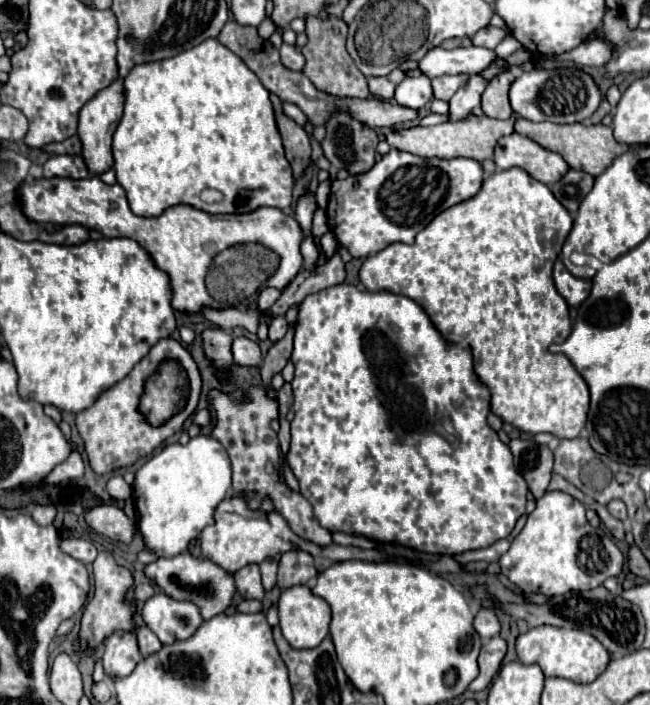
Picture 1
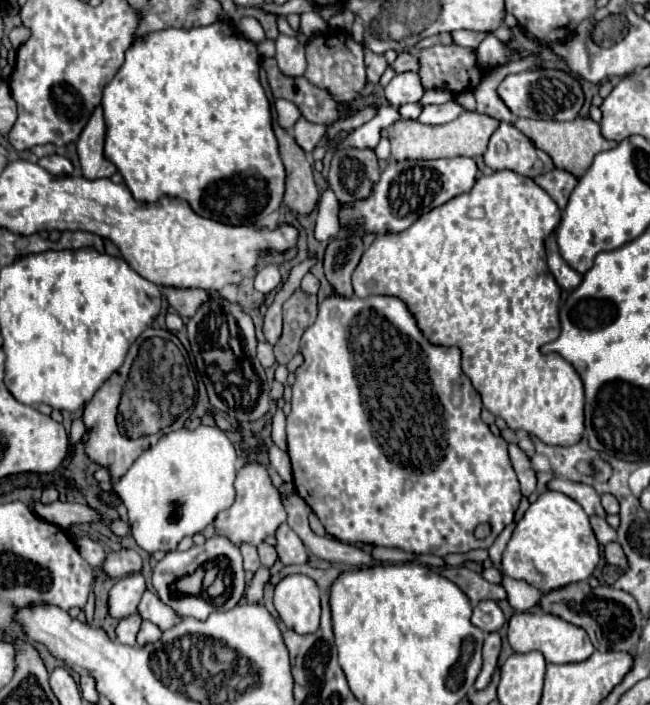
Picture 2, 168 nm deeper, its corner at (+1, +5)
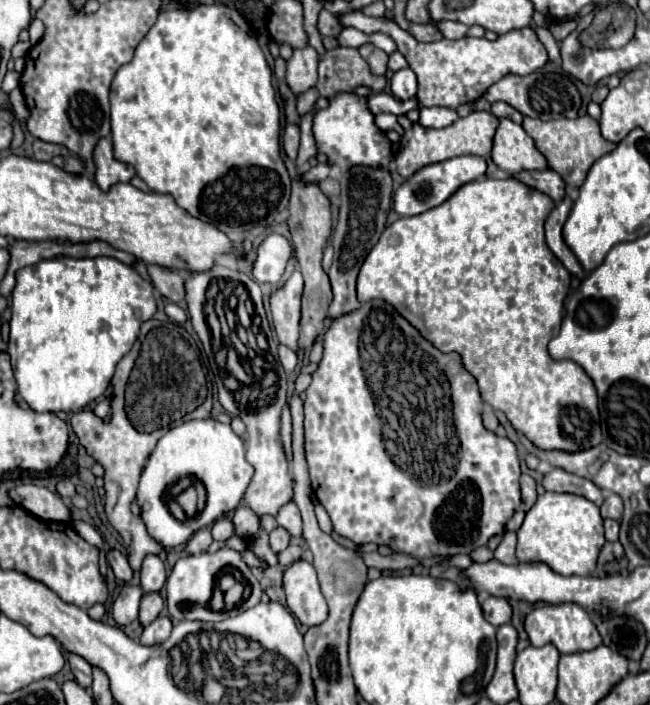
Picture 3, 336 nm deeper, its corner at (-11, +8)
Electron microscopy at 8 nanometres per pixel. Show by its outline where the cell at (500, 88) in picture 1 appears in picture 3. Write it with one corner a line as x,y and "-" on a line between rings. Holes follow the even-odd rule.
494,102
492,104
492,114
498,116
498,118
510,118
512,122
522,124
522,114
516,108
512,108
510,104
506,104
506,102

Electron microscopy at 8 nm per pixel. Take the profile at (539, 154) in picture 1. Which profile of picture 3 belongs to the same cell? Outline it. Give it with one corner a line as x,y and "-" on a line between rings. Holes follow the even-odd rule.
500,118
500,126
494,136
492,160
510,176
524,170
548,170
548,160
536,148
534,140
520,124
514,124
508,118

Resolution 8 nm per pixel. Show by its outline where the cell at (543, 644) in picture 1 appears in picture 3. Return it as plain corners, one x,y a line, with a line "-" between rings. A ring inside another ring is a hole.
556,604
556,606
538,606
534,608
526,620
524,620
524,630
530,638
532,646
546,646
554,644
560,654
576,654
576,652
586,652
594,650
602,644
600,634
596,632
596,626
592,624
588,612
578,606
578,604

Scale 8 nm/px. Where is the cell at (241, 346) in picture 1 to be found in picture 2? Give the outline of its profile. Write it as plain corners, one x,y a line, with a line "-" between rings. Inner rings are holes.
258,343
258,359
260,359
260,363
262,363
264,367
272,367
272,365
276,363
270,343

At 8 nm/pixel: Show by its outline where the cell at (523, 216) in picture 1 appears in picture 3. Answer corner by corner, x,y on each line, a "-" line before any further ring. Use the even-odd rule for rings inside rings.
512,176
502,178
502,180
478,178
474,182
468,182
454,196
450,196
444,204
440,204
440,206
436,206
436,208
432,208
428,212
422,212
418,216
400,218
400,220
392,222
382,232
378,244
370,250
368,258
364,260
364,264
360,268
360,274
358,274
358,300
368,302
368,300
374,300
374,298
382,298
382,300
390,302
436,348
440,348
442,352
460,352
466,370
472,372
472,376
476,376
476,380
478,380
480,394
482,394
484,402
490,404
494,410
502,410
508,416
510,424
518,432
526,434
538,448
576,452
580,448
592,448
592,446
600,444
602,434
600,434
598,398
596,398
596,388
594,388
592,378
584,372
584,368
580,368
572,360
554,360
554,358
550,358
548,348
546,348
548,340
552,340
560,332
564,298
566,298
568,288
570,288
570,272
560,264
560,260
556,260
556,256
552,254
552,250
548,248
548,244
544,240
544,222
546,222
548,214
554,210
554,206
556,204
548,194
544,194
540,190
534,190
534,188
526,186
524,182
520,182
518,178
512,178

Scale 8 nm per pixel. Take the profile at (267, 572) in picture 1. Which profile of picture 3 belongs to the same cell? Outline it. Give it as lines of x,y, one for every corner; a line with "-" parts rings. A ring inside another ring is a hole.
276,528
274,532
270,532
270,546
274,554
284,552
288,548
288,542
290,542
290,536
288,532
284,532
284,528

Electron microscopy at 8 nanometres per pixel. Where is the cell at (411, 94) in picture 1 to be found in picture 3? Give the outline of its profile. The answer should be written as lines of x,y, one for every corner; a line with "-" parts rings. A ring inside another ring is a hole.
410,68
398,70
398,72
392,76
390,86
392,86
394,98
398,98
398,100
402,100
402,102
414,98
416,92
418,92
418,80
416,80
416,74
414,74

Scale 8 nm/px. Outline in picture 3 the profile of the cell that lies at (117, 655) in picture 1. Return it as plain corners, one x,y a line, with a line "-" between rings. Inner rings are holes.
158,592
144,594
142,604
140,604
140,624
148,626
152,620
158,618
158,614
160,614
162,608
164,608
164,600
160,598

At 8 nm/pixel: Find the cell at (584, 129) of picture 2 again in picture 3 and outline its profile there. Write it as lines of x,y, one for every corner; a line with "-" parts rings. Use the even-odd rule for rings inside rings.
588,114
586,116
578,116
574,120
568,120
568,118
560,118
560,120
538,120
538,118
528,118
524,116
524,122
522,122
524,130
534,138
538,150
546,156
548,160
548,166
552,170
556,170
568,188
580,188
588,176
588,170
590,166
604,154
612,152
616,148
614,142
608,142
602,138
600,134
600,124
598,120
590,118

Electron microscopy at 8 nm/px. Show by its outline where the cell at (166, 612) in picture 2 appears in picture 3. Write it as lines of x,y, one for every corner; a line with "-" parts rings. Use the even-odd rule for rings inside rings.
146,556
142,564
142,590
144,592
160,592
166,582
164,564
158,556

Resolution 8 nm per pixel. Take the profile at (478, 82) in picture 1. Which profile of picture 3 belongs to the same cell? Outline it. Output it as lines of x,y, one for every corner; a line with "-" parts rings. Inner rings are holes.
432,106
420,110
420,124
426,128
446,128
458,120
458,112
446,106

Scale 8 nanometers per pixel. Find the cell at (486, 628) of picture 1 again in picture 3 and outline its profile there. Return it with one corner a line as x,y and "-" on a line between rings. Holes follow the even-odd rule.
488,596
482,602
482,610
484,610
484,618
492,624
492,626
502,626
508,624
512,618
512,608
508,604
506,598
498,598
498,596

